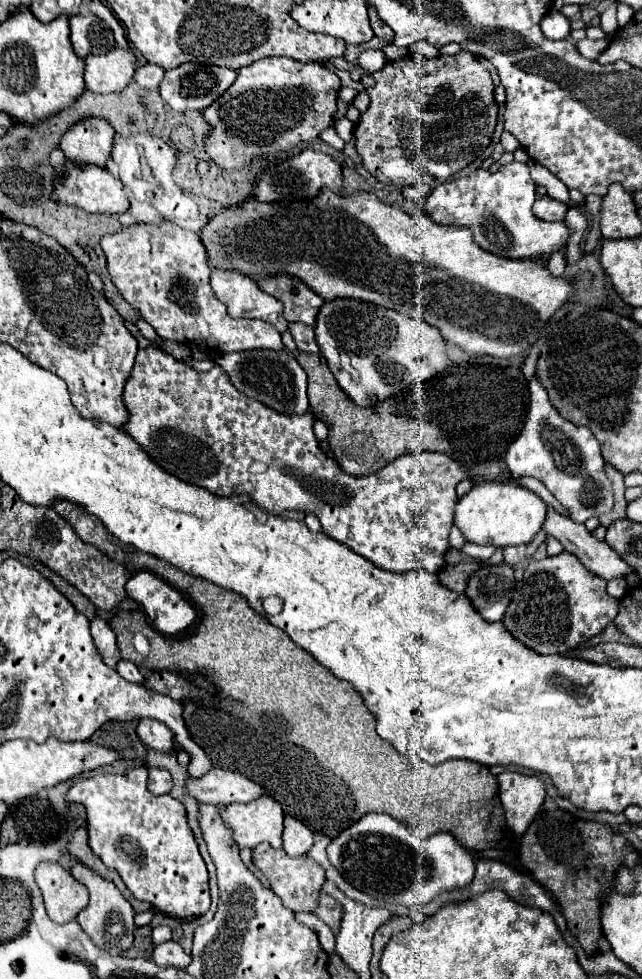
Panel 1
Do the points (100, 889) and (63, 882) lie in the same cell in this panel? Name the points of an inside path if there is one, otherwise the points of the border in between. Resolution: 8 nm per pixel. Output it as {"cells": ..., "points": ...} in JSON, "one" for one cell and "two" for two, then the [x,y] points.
{"cells":"two","points":[[69,868],[73,878],[78,880],[78,883],[83,884],[89,893],[89,903],[84,905],[84,908],[79,912],[75,920]]}

